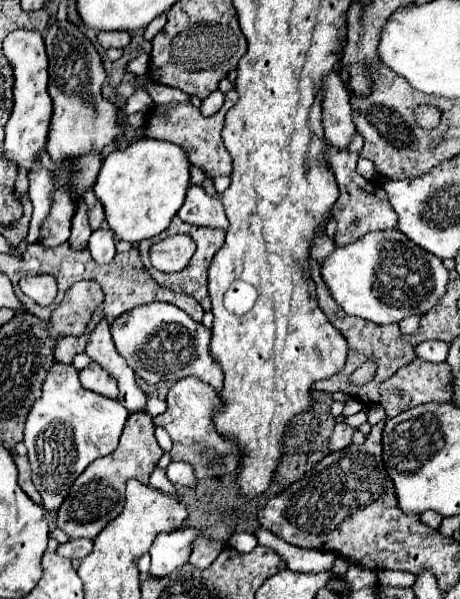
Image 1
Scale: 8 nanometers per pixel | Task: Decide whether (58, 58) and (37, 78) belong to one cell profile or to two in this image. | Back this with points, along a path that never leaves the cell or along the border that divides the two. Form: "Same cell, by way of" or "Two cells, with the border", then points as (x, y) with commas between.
Two cells, with the border (43, 32), (46, 53), (48, 54), (48, 93), (53, 103), (53, 115), (51, 116), (51, 121), (49, 122), (48, 142), (44, 147), (44, 152)

